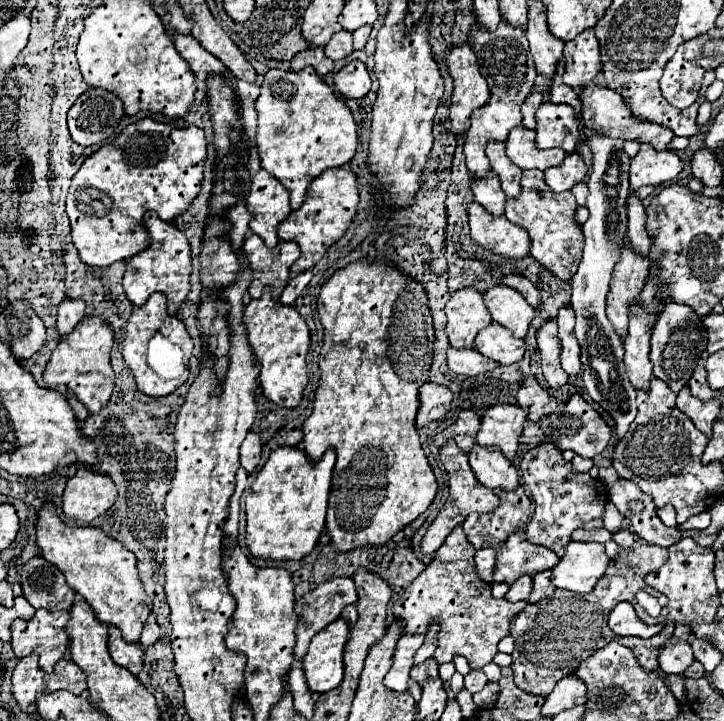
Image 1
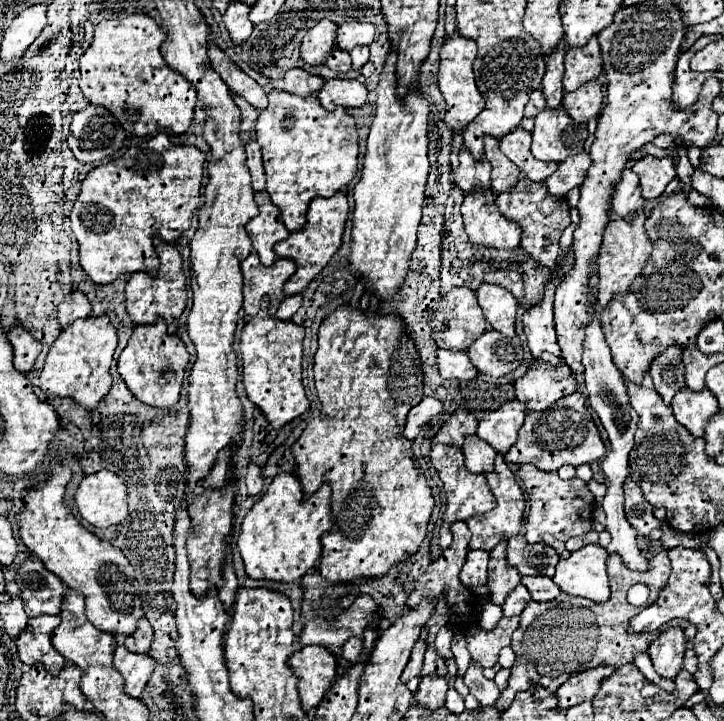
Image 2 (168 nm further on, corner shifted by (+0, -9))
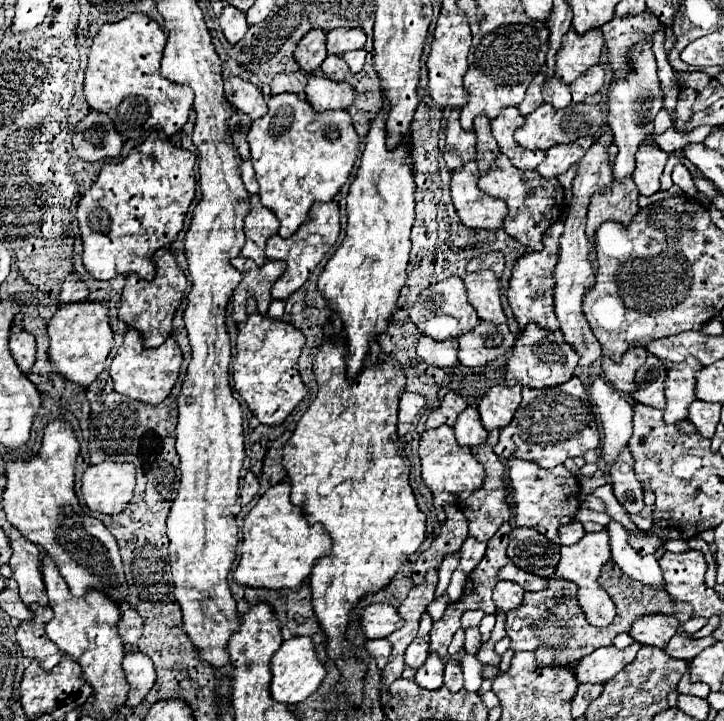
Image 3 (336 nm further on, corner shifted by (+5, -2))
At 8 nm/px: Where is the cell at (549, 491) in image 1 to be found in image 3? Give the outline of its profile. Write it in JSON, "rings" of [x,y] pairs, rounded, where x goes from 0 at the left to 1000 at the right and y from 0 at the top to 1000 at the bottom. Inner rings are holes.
{"rings":[[[707,635],[699,641],[702,663],[710,691],[710,718],[713,730],[732,730],[751,741],[757,749],[771,752],[771,732],[790,724],[801,705],[801,671],[798,663],[785,655],[776,644],[760,652],[743,649],[743,644],[729,638]]]}

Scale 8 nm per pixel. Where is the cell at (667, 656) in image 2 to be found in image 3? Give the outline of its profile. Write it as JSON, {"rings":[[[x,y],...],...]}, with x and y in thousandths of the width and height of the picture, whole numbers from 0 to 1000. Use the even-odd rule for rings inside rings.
{"rings":[[[892,852],[873,865],[867,879],[884,893],[914,899],[920,896],[925,882],[934,879],[936,865],[939,863],[923,852]]]}

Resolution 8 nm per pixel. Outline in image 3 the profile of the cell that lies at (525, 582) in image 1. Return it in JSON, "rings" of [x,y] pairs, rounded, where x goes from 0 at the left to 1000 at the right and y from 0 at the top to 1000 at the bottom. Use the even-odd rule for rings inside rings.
{"rings":[[[691,804],[682,813],[682,838],[691,849],[704,849],[704,846],[715,843],[721,838],[721,827],[724,827],[721,813],[715,813],[710,807]]]}

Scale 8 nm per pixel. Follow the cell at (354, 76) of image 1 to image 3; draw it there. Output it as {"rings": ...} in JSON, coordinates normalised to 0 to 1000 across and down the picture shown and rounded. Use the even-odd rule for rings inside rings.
{"rings":[[[428,105],[423,133],[436,155],[478,153],[489,141],[489,125],[481,114],[461,114],[448,105]]]}

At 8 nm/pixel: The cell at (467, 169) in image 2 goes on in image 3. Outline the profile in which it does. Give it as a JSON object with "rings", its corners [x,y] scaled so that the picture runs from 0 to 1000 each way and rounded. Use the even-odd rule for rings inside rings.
{"rings":[[[627,150],[619,161],[616,172],[616,202],[613,222],[619,236],[627,236],[657,216],[657,189],[652,180],[641,180],[635,175],[635,153]]]}

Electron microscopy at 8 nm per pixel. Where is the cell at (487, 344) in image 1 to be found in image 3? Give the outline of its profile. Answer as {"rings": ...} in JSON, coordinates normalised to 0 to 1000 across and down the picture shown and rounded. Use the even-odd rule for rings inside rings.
{"rings":[[[663,447],[655,458],[633,469],[633,502],[641,508],[669,508],[693,491],[704,491],[710,466],[702,449]]]}

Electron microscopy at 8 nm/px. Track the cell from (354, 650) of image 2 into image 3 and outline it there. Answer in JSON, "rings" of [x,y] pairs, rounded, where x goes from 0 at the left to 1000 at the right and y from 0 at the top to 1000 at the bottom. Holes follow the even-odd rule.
{"rings":[[[508,888],[506,890],[506,902],[508,902],[511,910],[519,913],[522,926],[528,929],[533,924],[533,918],[536,918],[539,904],[541,904],[541,893],[536,888]]]}

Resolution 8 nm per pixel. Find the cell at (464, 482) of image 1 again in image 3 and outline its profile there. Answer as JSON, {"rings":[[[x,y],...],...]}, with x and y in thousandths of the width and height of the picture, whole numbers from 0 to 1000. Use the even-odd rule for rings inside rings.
{"rings":[[[608,591],[599,596],[586,596],[580,602],[577,632],[583,644],[583,669],[594,677],[599,688],[599,705],[608,724],[613,724],[613,699],[630,699],[644,693],[657,677],[663,677],[669,663],[666,644],[652,632],[646,619],[635,619],[627,607],[627,596],[622,591]]]}

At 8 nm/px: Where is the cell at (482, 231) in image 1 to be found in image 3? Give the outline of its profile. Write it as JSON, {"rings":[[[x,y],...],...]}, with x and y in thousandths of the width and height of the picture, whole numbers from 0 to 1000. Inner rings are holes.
{"rings":[[[649,222],[638,233],[624,239],[622,266],[633,300],[646,316],[693,316],[699,300],[699,283],[671,266],[666,266],[657,252],[663,239],[657,225]]]}

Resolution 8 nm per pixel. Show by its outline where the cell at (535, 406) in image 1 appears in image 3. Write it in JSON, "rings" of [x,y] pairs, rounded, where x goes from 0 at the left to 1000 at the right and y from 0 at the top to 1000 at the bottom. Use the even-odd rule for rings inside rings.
{"rings":[[[732,447],[721,455],[710,477],[710,485],[699,502],[699,533],[710,535],[713,530],[718,530],[721,535],[729,538],[771,535],[790,524],[798,499],[801,499],[798,488],[793,488],[793,483],[779,472],[779,463],[773,458],[754,458]]]}

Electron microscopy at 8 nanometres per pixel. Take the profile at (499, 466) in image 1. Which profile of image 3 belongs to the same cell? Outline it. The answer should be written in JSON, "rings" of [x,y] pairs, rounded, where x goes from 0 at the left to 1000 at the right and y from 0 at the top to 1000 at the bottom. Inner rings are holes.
{"rings":[[[646,563],[638,571],[638,577],[633,577],[627,599],[630,599],[630,610],[638,619],[649,619],[649,621],[657,619],[657,616],[666,616],[671,610],[671,605],[674,605],[674,599],[666,594],[657,563]]]}

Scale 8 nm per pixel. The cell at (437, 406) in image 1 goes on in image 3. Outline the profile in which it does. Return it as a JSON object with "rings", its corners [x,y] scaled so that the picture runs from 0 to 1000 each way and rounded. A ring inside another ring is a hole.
{"rings":[[[558,544],[558,549],[552,549],[552,563],[550,563],[550,605],[552,607],[564,599],[569,580],[586,566],[586,560],[588,555],[583,555],[583,549],[577,546]]]}

